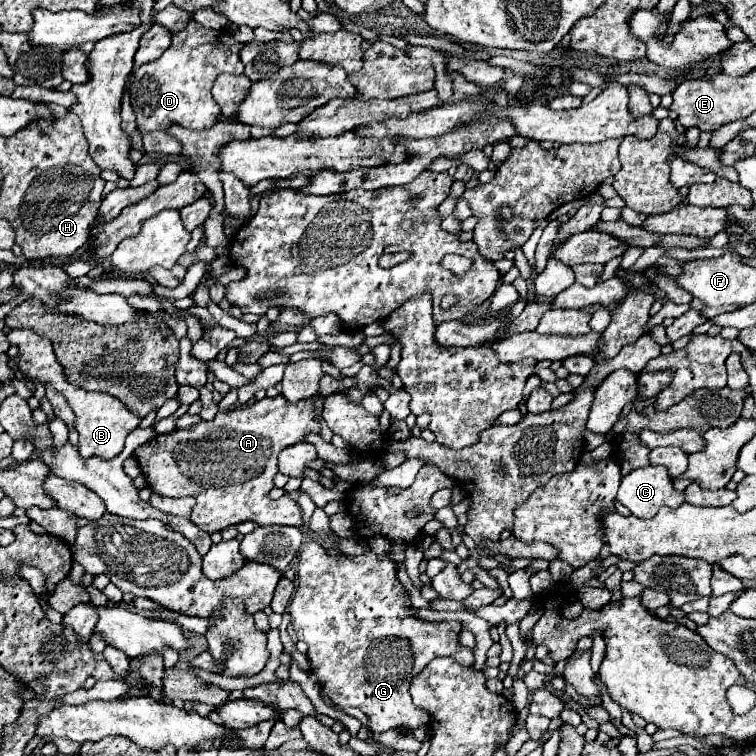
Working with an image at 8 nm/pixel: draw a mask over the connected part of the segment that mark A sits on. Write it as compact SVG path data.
M280 394L276 398L264 398L254 406L218 412L214 420L202 420L190 430L174 430L152 438L136 450L136 458L152 492L172 498L196 498L192 522L208 534L246 520L254 520L260 526L302 526L298 504L292 498L270 500L268 492L278 472L278 454L302 442L308 434L320 434L316 408L322 400L324 396L316 394L292 404Z

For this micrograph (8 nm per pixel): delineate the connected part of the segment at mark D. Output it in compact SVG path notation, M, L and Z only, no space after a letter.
M190 24L172 34L170 48L154 62L142 64L130 74L130 100L136 112L138 130L166 130L170 124L180 124L192 130L204 130L216 124L220 108L210 94L218 74L228 72L240 76L244 64L240 62L240 46L228 48L220 42L220 32Z

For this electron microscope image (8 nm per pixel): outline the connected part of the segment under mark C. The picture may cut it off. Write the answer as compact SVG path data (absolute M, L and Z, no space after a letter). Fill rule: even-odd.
M644 466L622 478L616 500L622 502L634 516L650 519L662 506L680 506L684 502L684 494L674 490L664 466Z

